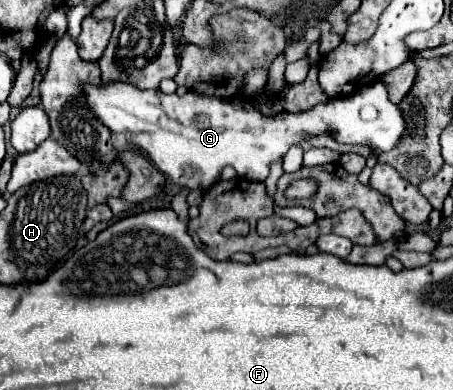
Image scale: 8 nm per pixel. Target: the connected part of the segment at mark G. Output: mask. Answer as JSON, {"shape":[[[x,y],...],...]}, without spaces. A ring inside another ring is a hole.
{"shape":[[[110,81],[106,85],[82,83],[82,89],[84,89],[84,97],[88,101],[90,111],[98,117],[102,125],[106,125],[112,133],[122,133],[130,147],[138,147],[146,151],[152,163],[156,165],[156,169],[164,173],[166,177],[170,177],[174,183],[188,189],[198,189],[198,191],[206,191],[214,183],[218,183],[222,169],[228,165],[234,167],[240,177],[262,183],[266,181],[272,163],[282,161],[292,145],[302,147],[304,141],[314,135],[326,133],[338,143],[362,145],[362,147],[384,153],[384,151],[390,151],[394,143],[398,143],[404,131],[402,113],[398,111],[398,105],[388,99],[386,87],[380,81],[372,83],[370,87],[362,87],[362,91],[354,91],[354,95],[348,95],[342,99],[328,99],[326,103],[314,105],[308,111],[300,111],[300,113],[282,111],[276,115],[262,115],[250,103],[242,99],[218,99],[218,97],[198,95],[194,91],[186,91],[184,95],[178,95],[178,93],[166,95],[160,89],[138,89],[136,85],[124,83],[124,81]]]}

